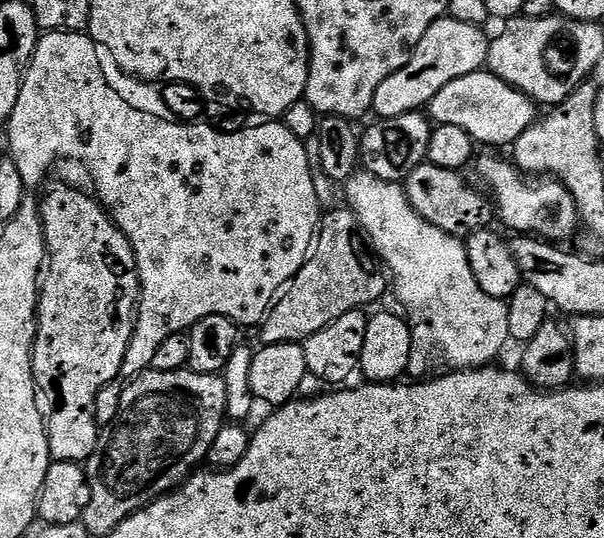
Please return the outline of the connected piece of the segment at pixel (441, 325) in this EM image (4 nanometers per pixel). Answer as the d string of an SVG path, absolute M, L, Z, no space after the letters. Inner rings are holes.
M355 172L344 183L344 190L349 209L358 217L369 245L384 263L392 279L392 294L394 290L410 324L412 352L406 374L414 380L425 379L437 362L447 362L447 367L459 370L491 365L506 342L511 341L508 308L503 299L488 296L476 284L465 241L440 232L440 228L420 217L399 183L380 180L369 172Z

